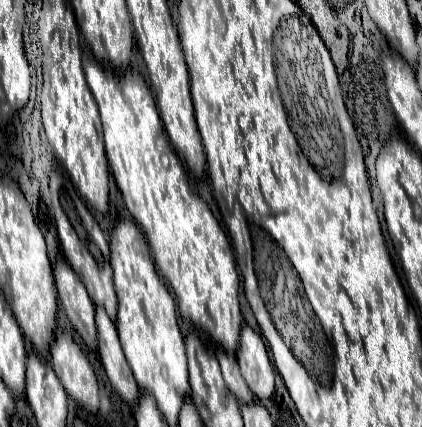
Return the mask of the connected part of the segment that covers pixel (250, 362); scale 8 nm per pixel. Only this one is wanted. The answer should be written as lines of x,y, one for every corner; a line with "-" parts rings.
243,324
243,330
241,330
237,362
253,394
259,400
271,398
275,392
275,368
269,360
261,334
255,332
249,324

